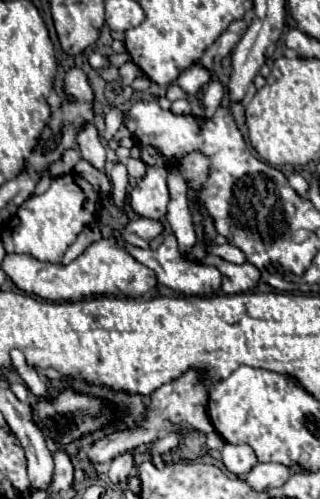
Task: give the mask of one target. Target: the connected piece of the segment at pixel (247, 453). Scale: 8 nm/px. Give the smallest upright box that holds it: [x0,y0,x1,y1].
[221,444,257,478]

